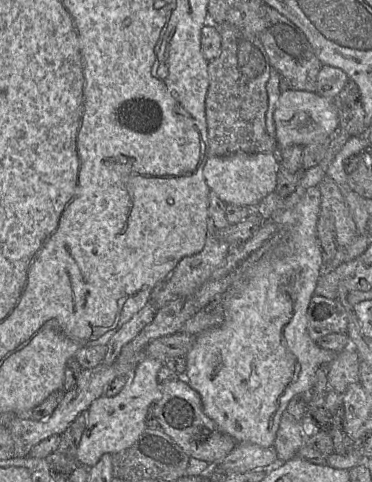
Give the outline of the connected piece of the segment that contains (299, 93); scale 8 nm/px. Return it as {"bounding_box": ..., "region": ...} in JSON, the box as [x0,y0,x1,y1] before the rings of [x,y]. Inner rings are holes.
{"bounding_box":[273,89,339,149],"region":[[[287,89],[281,92],[273,119],[276,127],[275,138],[279,149],[293,144],[306,146],[323,142],[339,127],[334,99],[305,90]]]}

